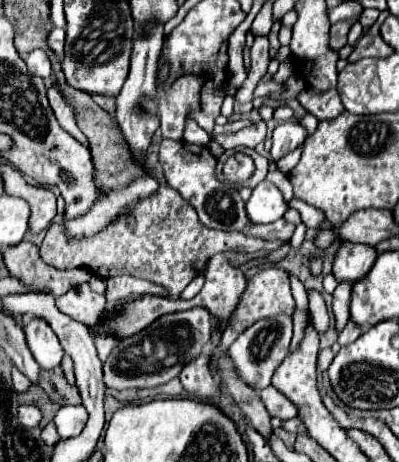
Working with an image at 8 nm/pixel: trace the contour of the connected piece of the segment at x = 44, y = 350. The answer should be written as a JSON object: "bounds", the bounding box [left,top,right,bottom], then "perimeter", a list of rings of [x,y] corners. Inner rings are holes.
{"bounds":[24,319,64,371],"perimeter":[[[32,319],[30,323],[24,325],[24,335],[40,369],[50,371],[60,365],[64,349],[48,323],[44,323],[42,319]]]}

